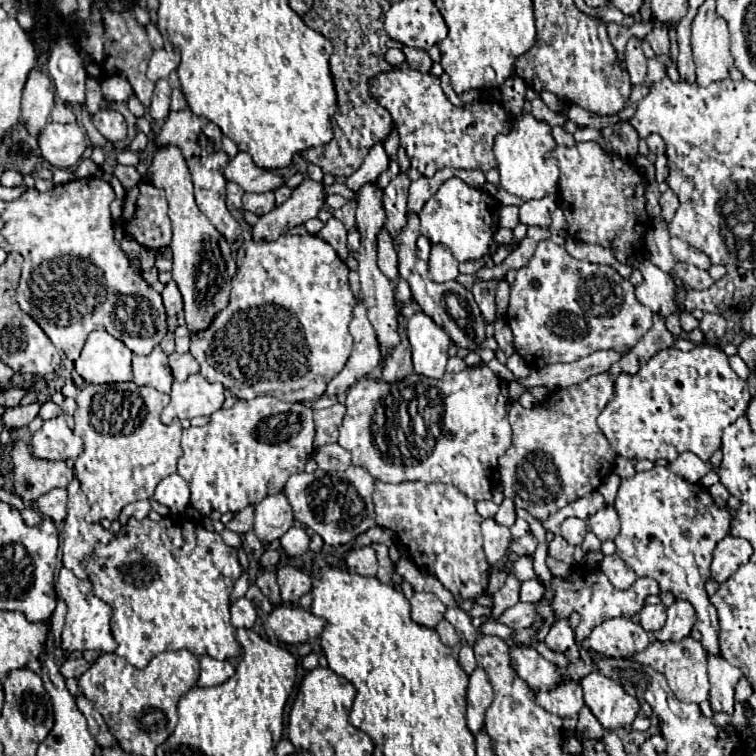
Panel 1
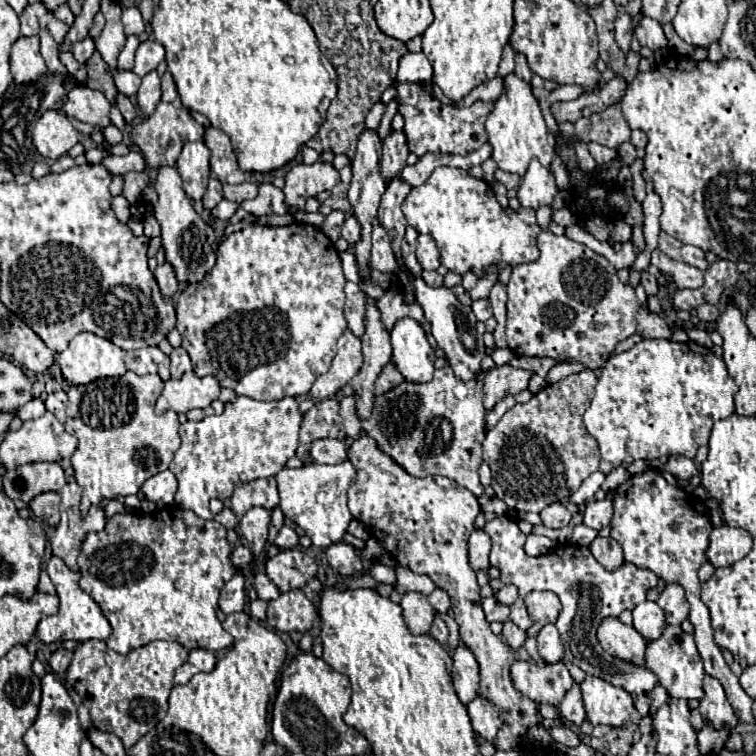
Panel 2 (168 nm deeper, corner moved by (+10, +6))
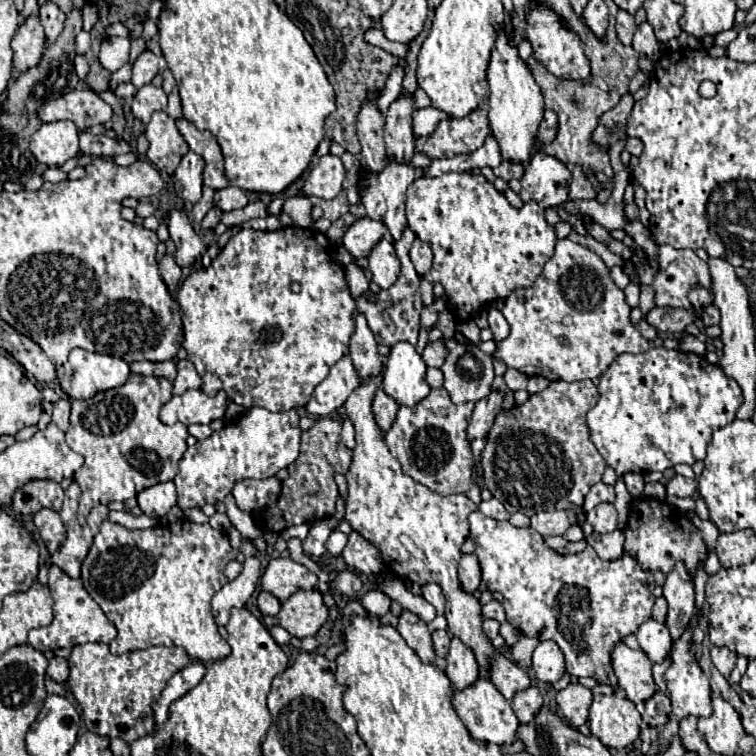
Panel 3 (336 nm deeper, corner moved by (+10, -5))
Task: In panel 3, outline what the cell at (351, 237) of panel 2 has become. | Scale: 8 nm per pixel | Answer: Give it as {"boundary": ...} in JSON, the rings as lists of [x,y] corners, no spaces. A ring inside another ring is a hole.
{"boundary":[[[369,217],[357,219],[347,233],[343,235],[343,247],[355,257],[367,257],[371,249],[379,243],[379,239],[385,235],[385,225],[381,221],[373,221]]]}

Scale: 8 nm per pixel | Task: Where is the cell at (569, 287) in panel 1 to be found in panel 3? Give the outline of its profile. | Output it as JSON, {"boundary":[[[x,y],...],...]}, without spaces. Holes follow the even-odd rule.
{"boundary":[[[569,239],[557,241],[555,253],[545,263],[543,273],[537,277],[537,281],[531,287],[515,289],[505,299],[505,307],[501,309],[501,313],[507,319],[511,333],[497,345],[497,351],[493,355],[503,359],[507,367],[513,367],[529,377],[541,375],[549,381],[597,379],[621,353],[643,353],[651,347],[651,343],[631,323],[631,307],[625,301],[625,293],[611,279],[611,271],[603,263],[603,259],[587,247],[571,243]]]}

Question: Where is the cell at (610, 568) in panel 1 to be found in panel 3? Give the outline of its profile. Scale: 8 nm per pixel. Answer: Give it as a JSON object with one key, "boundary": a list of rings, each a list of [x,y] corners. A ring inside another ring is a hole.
{"boundary":[[[613,531],[613,533],[605,533],[605,535],[597,535],[593,533],[587,543],[595,549],[595,553],[603,559],[603,561],[615,561],[615,559],[621,559],[623,555],[623,541],[625,541],[625,535],[623,531]]]}

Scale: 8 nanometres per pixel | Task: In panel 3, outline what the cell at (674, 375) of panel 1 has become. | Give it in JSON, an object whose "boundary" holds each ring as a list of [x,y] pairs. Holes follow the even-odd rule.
{"boundary":[[[651,347],[649,351],[639,355],[619,355],[601,375],[597,389],[599,401],[587,413],[589,437],[597,451],[603,455],[607,467],[611,467],[617,477],[623,477],[629,471],[665,471],[667,467],[673,467],[677,463],[693,465],[695,461],[705,459],[705,449],[711,433],[719,427],[729,425],[735,419],[739,405],[743,403],[743,395],[737,383],[727,379],[717,365],[711,365],[705,357],[679,349],[669,351],[665,347]]]}

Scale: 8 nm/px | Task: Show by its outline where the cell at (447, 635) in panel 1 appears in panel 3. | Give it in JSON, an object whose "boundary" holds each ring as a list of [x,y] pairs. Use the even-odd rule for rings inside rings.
{"boundary":[[[447,631],[433,633],[433,649],[435,649],[437,657],[445,657],[449,653],[449,643],[451,643],[451,637]]]}

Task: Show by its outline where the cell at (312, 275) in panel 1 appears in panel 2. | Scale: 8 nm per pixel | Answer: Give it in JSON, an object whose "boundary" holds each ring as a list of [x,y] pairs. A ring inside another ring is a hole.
{"boundary":[[[293,222],[289,226],[261,226],[261,224],[249,224],[247,228],[233,232],[225,238],[225,242],[217,248],[217,262],[209,270],[209,276],[197,284],[187,284],[177,300],[177,330],[183,338],[183,348],[189,352],[193,362],[193,372],[197,376],[215,376],[223,388],[235,390],[237,396],[249,396],[255,400],[281,400],[285,396],[301,396],[307,394],[317,380],[317,376],[325,374],[329,370],[329,364],[337,352],[337,340],[347,330],[347,322],[343,316],[343,304],[345,304],[345,276],[341,270],[339,252],[335,250],[333,242],[323,234],[321,228],[315,228],[311,224]]]}

